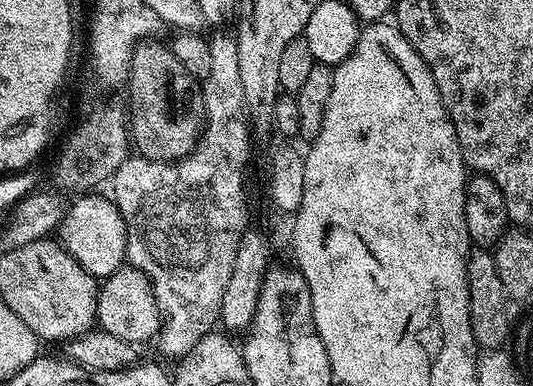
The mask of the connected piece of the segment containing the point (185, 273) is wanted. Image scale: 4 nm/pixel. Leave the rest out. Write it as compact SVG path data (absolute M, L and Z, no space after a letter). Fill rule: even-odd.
M231 36L212 37L210 44L213 61L209 64L214 77L207 84L207 103L203 105L205 125L213 126L210 128L213 134L215 130L225 130L227 136L202 136L197 149L176 163L151 162L142 156L128 156L109 179L115 207L121 212L127 229L126 261L145 272L151 281L159 309L165 315L165 325L157 342L163 345L165 353L174 356L187 354L189 348L201 340L201 336L212 333L220 325L221 300L229 284L229 275L233 272L233 260L237 260L237 248L243 231L249 226L247 196L243 192L243 169L249 158L252 131L243 100L241 68L237 68L237 44Z

